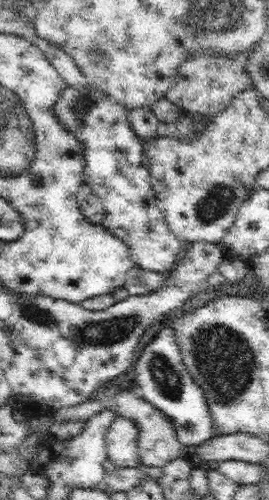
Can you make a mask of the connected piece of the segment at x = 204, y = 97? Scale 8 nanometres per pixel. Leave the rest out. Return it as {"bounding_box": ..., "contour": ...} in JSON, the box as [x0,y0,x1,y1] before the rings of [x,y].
{"bounding_box":[166,50,253,119],"contour":[[[198,50],[191,56],[184,56],[178,77],[166,93],[167,101],[184,114],[200,119],[222,113],[238,93],[253,88],[251,75],[247,71],[248,55],[250,50],[229,54],[222,54],[218,50]]]}

